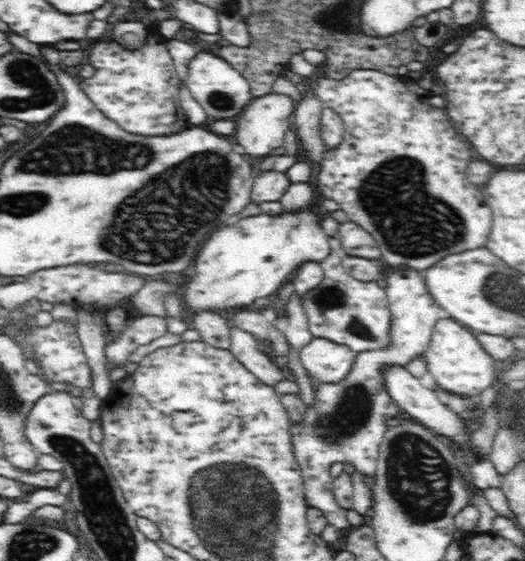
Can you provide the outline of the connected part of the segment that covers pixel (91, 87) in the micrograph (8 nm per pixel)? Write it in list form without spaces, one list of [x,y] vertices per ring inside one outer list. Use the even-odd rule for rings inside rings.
[[[155,30],[151,32],[149,44],[141,50],[125,50],[117,42],[99,42],[89,54],[89,64],[93,64],[97,72],[93,78],[81,80],[81,88],[98,111],[115,120],[123,130],[141,136],[166,136],[177,132],[177,128],[185,128],[188,120],[177,104],[179,78],[165,48],[165,38],[157,36]]]

